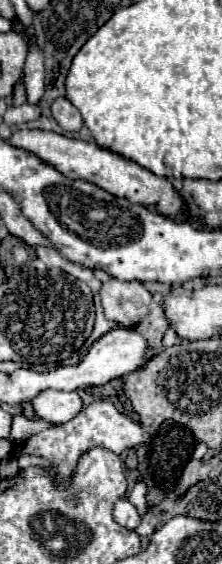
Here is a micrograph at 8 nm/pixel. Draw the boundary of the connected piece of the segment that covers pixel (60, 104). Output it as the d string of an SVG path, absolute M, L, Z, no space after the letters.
M58 97L52 103L52 117L64 131L74 133L74 131L80 131L80 127L82 127L80 111L66 97Z

